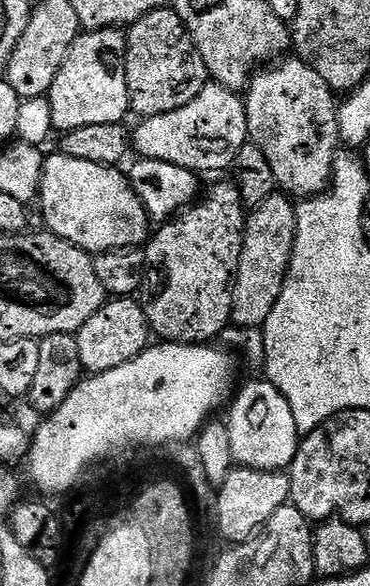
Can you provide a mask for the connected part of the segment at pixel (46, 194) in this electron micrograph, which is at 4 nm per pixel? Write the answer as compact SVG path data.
M55 153L51 159L49 156L42 168L42 187L38 191L38 199L42 203L42 219L46 222L43 224L53 235L64 237L68 242L91 253L141 248L152 234L152 220L140 197L132 189L129 178L120 172L118 167L96 165L96 161L76 161L76 157L61 153Z

